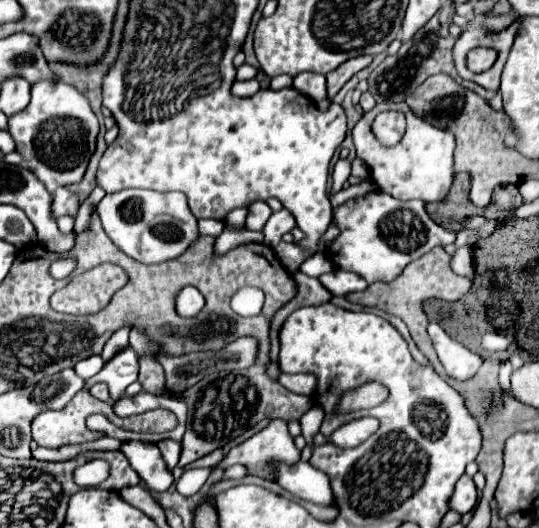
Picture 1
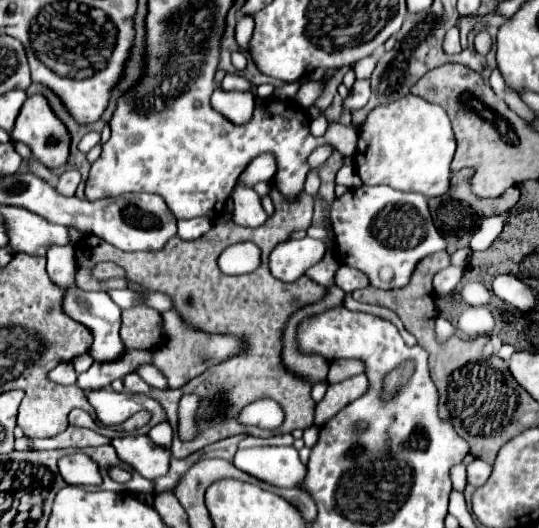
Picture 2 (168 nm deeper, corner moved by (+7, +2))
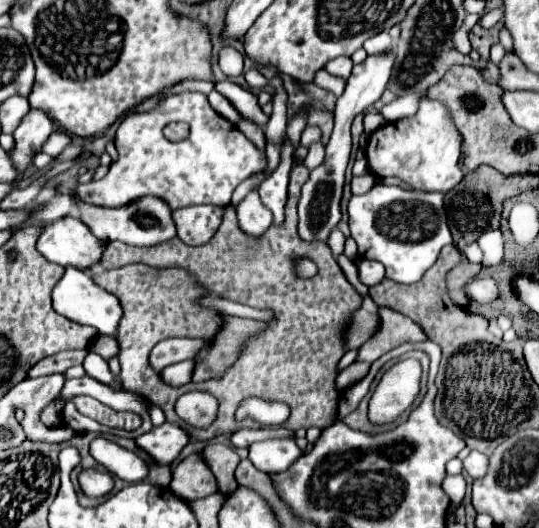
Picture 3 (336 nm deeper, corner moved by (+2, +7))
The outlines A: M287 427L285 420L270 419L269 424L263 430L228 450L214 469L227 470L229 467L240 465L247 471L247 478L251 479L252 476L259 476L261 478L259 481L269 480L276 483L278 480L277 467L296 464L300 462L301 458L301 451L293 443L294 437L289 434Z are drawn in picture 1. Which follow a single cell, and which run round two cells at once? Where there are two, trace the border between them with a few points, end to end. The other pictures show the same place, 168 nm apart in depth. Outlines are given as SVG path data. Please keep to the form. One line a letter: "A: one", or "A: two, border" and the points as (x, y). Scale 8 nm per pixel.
A: one

